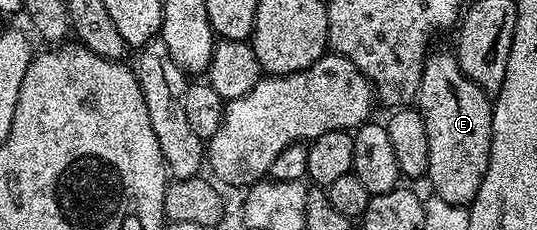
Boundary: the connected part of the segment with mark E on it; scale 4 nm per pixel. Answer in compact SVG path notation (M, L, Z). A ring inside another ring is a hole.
M431 52L424 63L420 79L420 91L416 98L418 114L424 119L424 131L428 131L428 171L426 177L434 190L433 196L444 199L453 205L469 206L474 196L480 191L480 183L486 174L492 143L492 115L494 106L491 98L460 67L453 52Z

